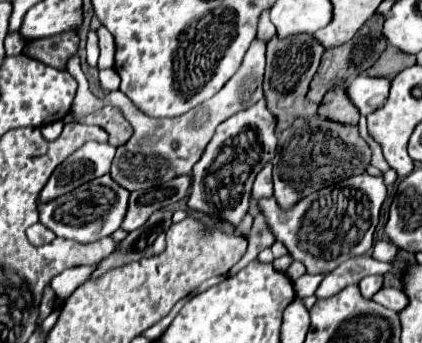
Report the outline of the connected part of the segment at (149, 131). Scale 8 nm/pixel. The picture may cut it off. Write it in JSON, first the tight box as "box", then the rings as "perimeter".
{"box":[67,38,266,192],"perimeter":[[[255,38],[239,66],[239,70],[231,76],[231,80],[209,100],[205,100],[203,104],[195,106],[193,110],[189,110],[183,116],[177,118],[151,118],[147,114],[143,114],[123,92],[109,92],[103,100],[93,96],[91,90],[87,88],[85,82],[85,74],[79,70],[79,56],[73,56],[67,62],[67,72],[77,80],[77,94],[73,100],[73,114],[91,114],[95,110],[99,110],[99,106],[115,106],[121,110],[121,114],[129,120],[129,124],[133,126],[133,136],[131,140],[117,148],[117,154],[113,158],[113,166],[111,166],[111,178],[123,186],[125,190],[133,192],[133,190],[145,190],[145,186],[151,186],[155,182],[167,182],[171,178],[175,178],[175,174],[189,174],[195,166],[195,162],[201,158],[207,142],[211,140],[215,128],[227,120],[231,114],[245,110],[247,106],[253,106],[261,96],[264,96],[263,77],[266,64],[266,43],[259,38]]]}

